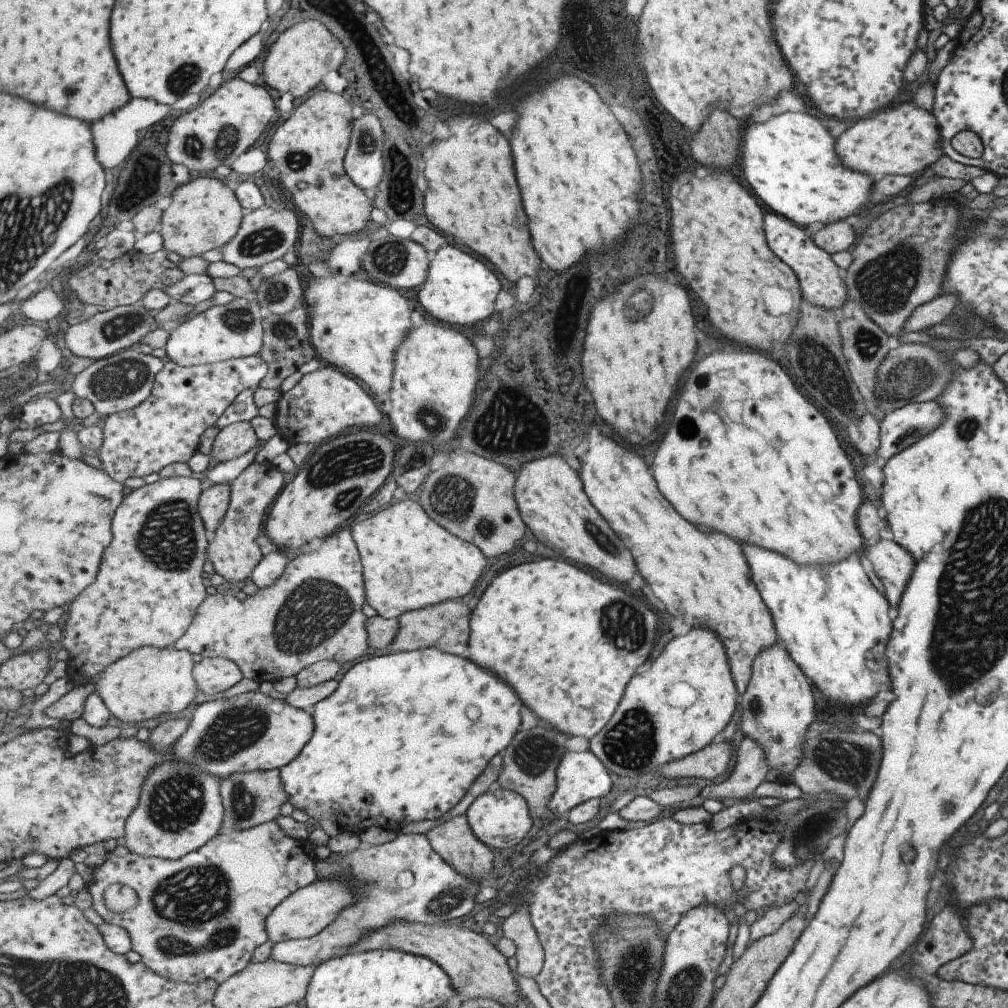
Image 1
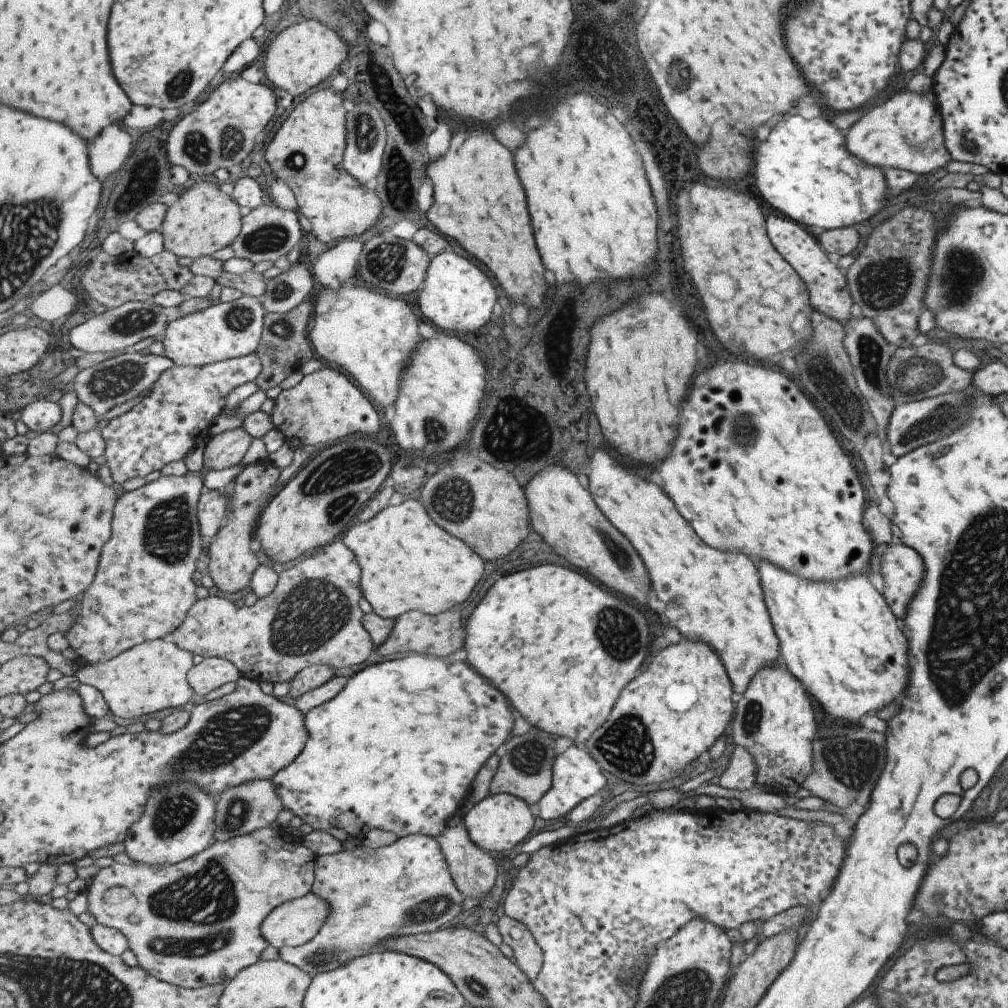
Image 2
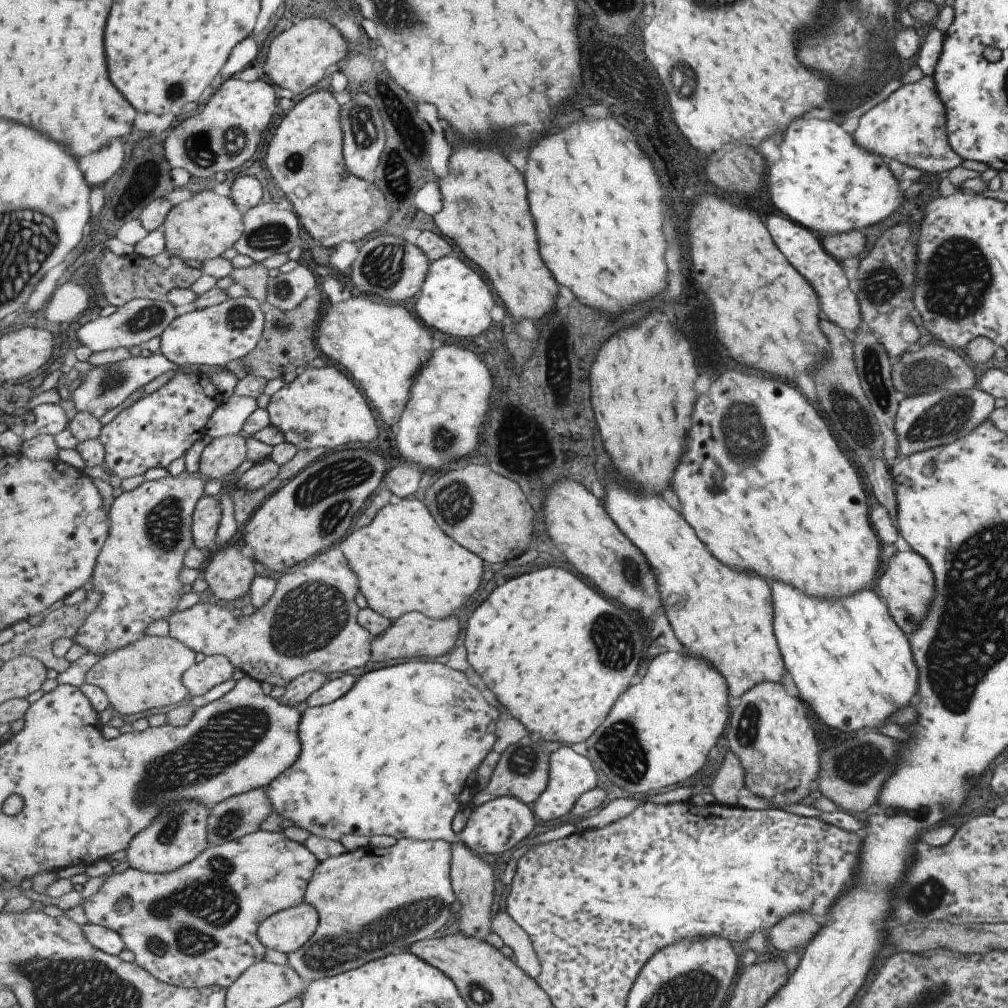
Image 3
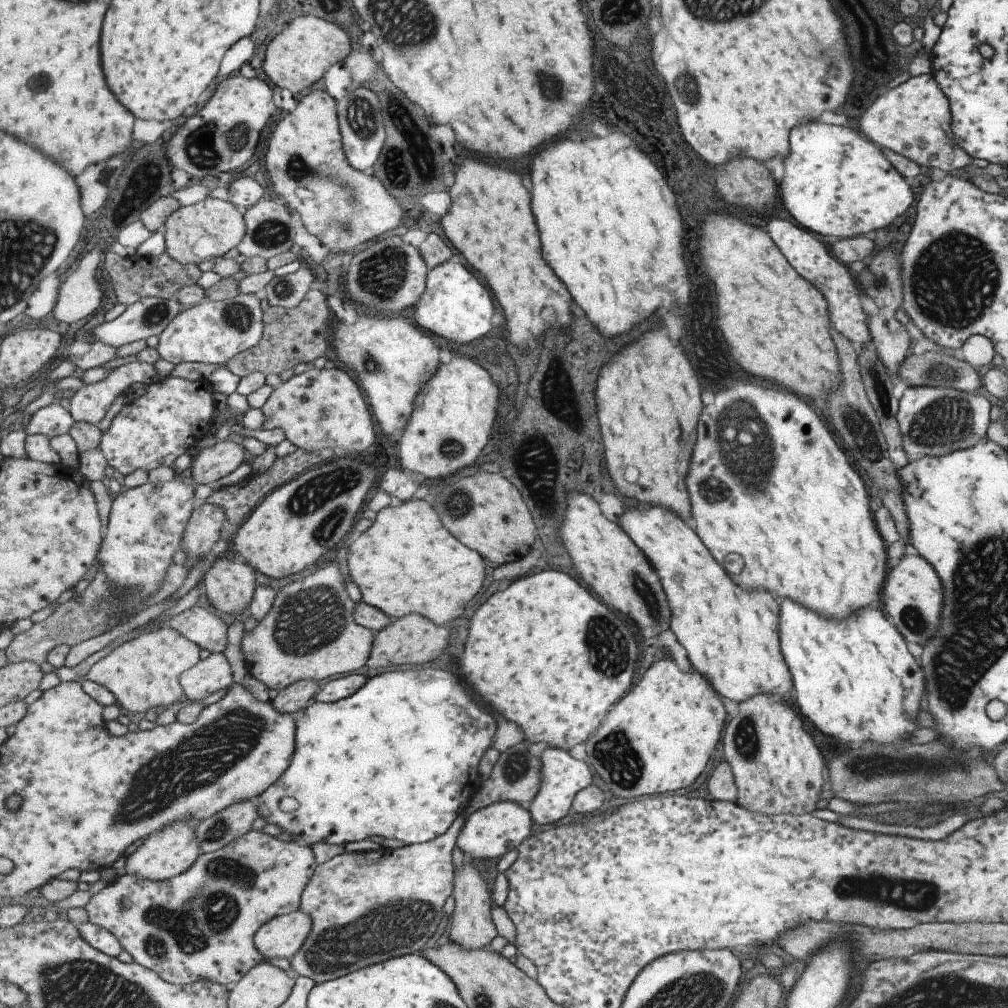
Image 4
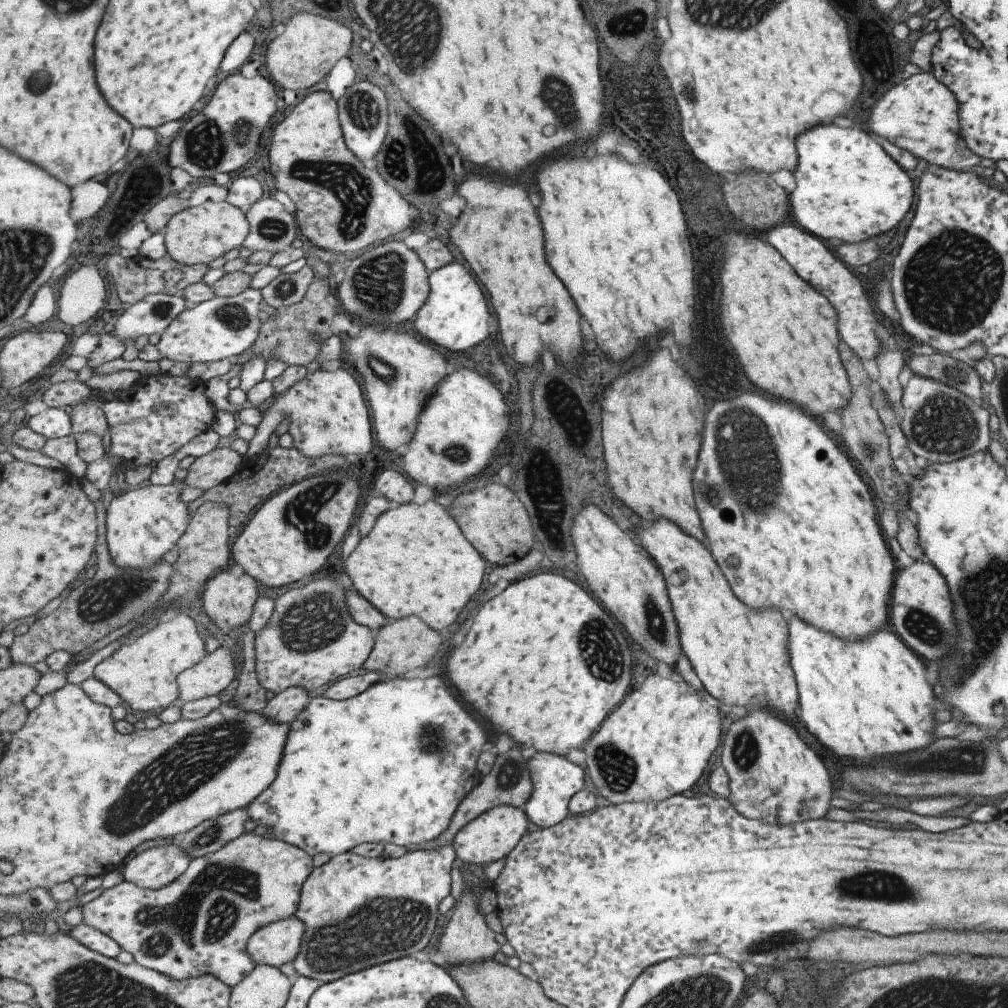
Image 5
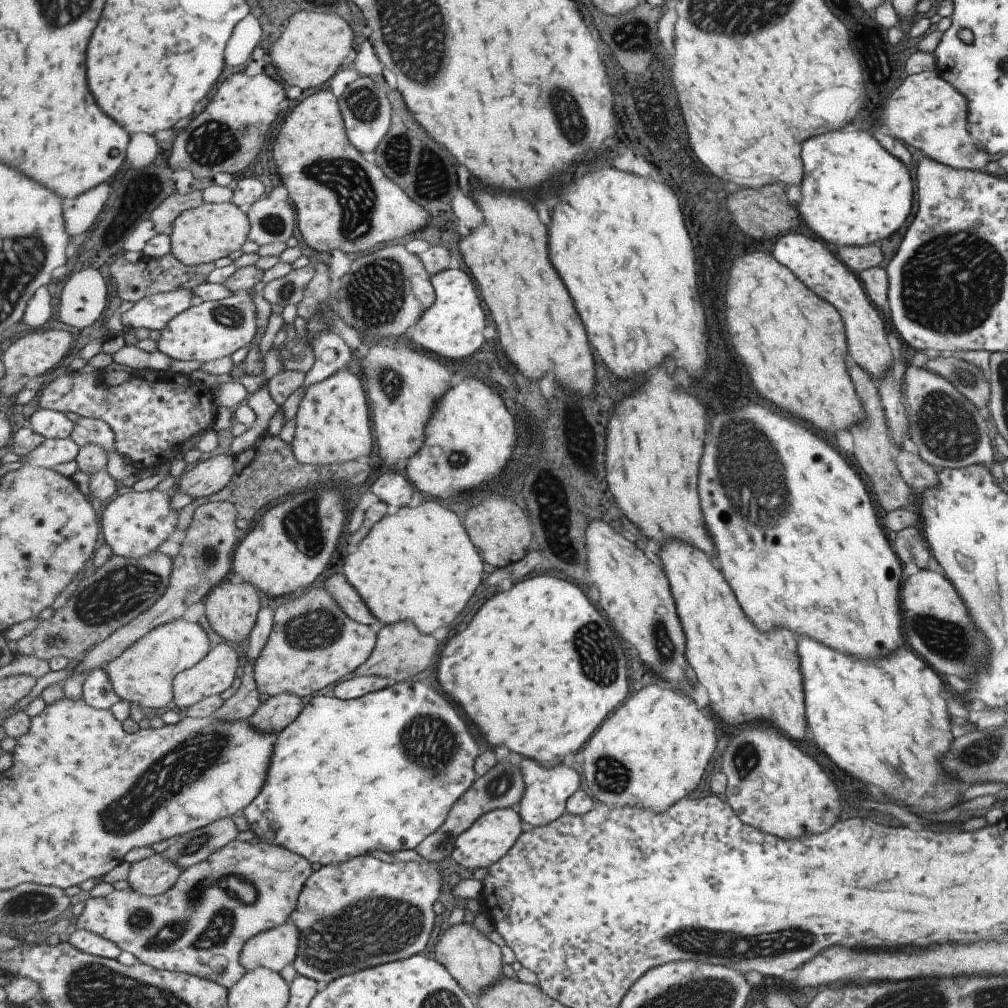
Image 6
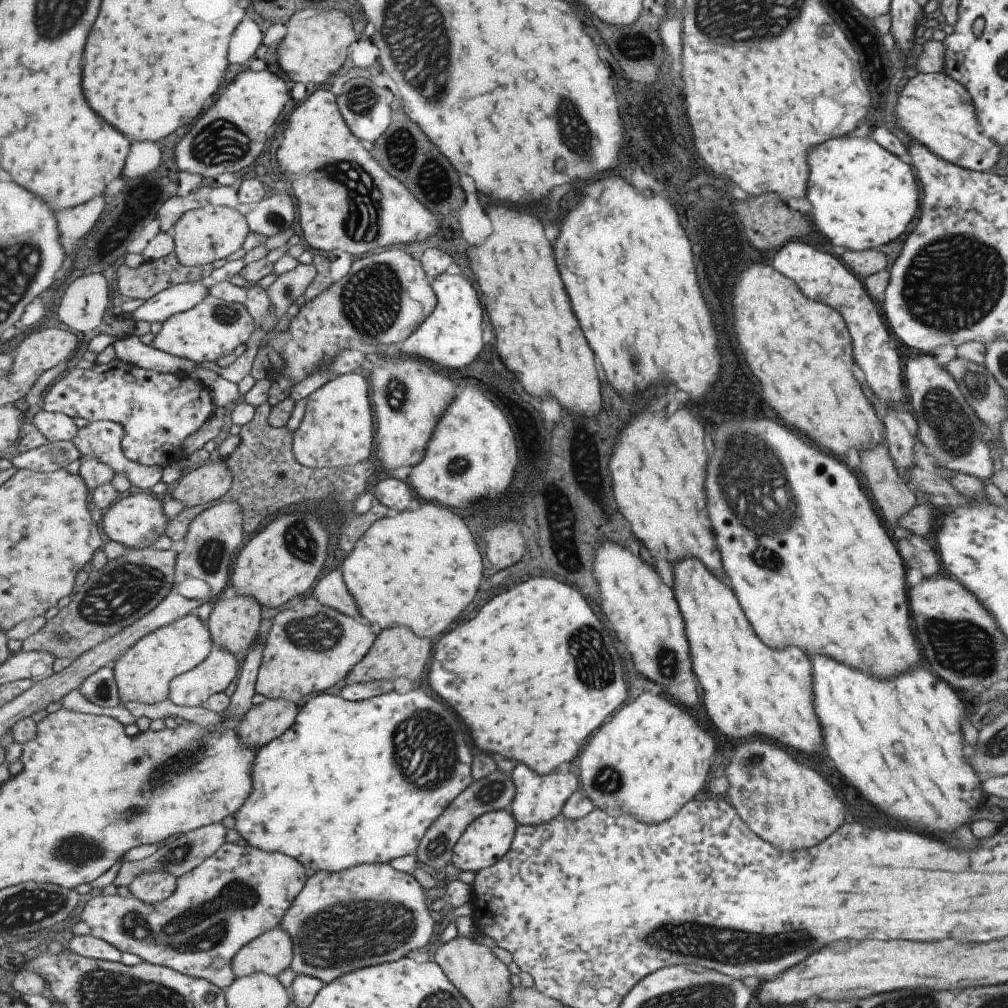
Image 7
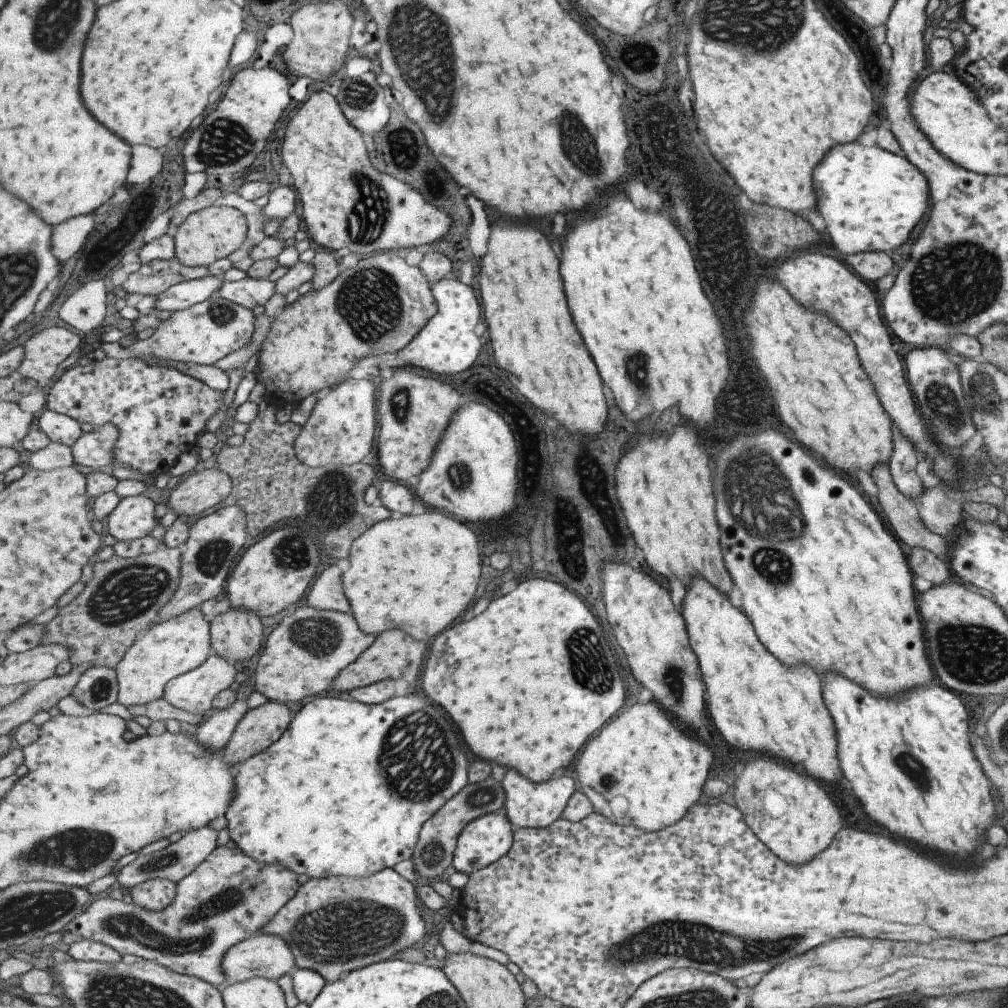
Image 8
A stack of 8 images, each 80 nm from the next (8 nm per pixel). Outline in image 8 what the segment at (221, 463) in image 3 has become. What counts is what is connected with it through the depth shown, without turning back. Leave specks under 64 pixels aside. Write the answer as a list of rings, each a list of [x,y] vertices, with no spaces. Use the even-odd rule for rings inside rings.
[[[215,468],[196,472],[177,484],[166,504],[179,517],[202,517],[232,494],[233,481],[228,473]]]

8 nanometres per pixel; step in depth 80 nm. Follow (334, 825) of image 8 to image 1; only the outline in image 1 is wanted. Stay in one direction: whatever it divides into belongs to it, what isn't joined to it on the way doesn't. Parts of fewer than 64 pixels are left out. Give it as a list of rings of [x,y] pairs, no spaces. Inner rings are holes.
[[[437,647],[382,655],[357,663],[341,679],[339,690],[316,704],[312,713],[316,724],[313,738],[292,763],[281,769],[281,776],[284,776],[284,787],[288,792],[288,801],[295,809],[304,810],[309,817],[311,816],[317,821],[335,821],[342,830],[351,832],[366,831],[369,827],[399,831],[407,824],[435,820],[435,818],[447,814],[464,800],[474,780],[485,772],[489,763],[492,762],[493,756],[497,756],[501,750],[505,750],[511,744],[511,740],[515,738],[515,734],[519,732],[523,702],[519,700],[517,692],[511,686],[507,686],[503,680],[499,680],[495,674],[483,670],[481,666],[473,664],[471,660],[451,656],[451,654],[445,654],[435,648]]]

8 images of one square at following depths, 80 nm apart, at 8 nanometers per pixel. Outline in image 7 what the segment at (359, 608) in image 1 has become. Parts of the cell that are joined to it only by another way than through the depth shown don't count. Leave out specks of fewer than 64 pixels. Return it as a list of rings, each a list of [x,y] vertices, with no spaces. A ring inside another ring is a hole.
[[[312,594],[300,597],[293,608],[276,614],[271,621],[256,682],[256,692],[262,693],[267,699],[285,699],[293,702],[301,702],[309,694],[325,692],[335,684],[341,684],[341,680],[344,680],[352,668],[371,652],[377,637],[371,626],[360,625],[359,620],[321,604]]]

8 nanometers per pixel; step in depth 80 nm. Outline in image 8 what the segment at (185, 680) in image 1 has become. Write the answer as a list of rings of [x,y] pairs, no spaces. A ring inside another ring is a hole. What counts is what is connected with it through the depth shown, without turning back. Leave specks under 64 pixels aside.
[[[195,607],[183,615],[151,625],[137,637],[116,668],[120,684],[118,703],[128,708],[163,699],[165,687],[173,679],[199,668],[213,654],[212,625],[203,615]]]

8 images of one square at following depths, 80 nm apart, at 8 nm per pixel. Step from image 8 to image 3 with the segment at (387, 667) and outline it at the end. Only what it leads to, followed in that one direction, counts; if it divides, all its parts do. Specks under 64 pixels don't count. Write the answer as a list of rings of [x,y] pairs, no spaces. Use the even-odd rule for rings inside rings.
[[[413,611],[404,614],[393,622],[383,635],[377,636],[372,644],[373,662],[393,662],[393,660],[407,660],[407,658],[423,658],[432,660],[447,655],[457,644],[459,638],[459,620],[457,618],[432,619],[424,613]]]

